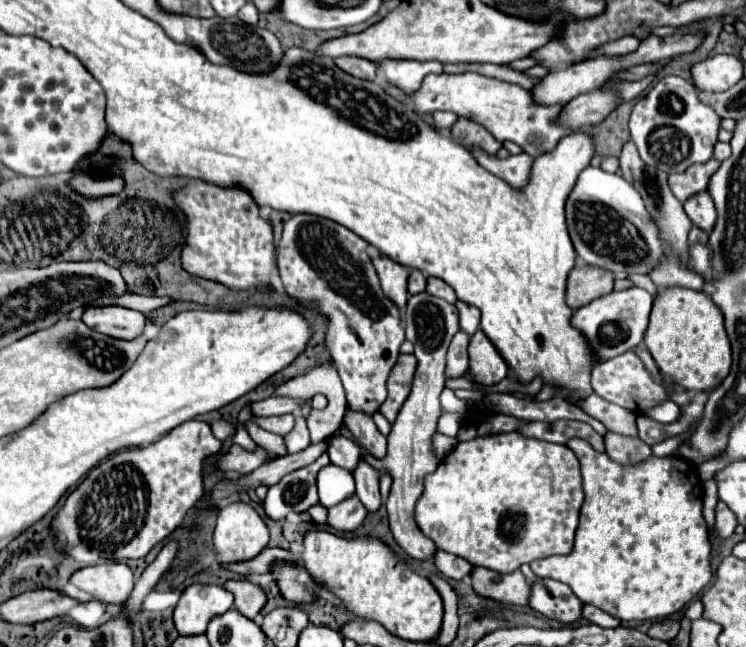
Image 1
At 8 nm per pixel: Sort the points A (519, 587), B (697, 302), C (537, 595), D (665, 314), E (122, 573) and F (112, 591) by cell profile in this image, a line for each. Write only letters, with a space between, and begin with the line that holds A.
A
B D
C
E F

